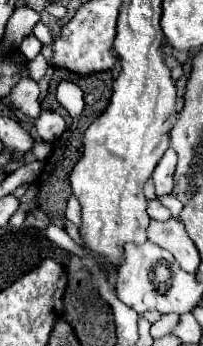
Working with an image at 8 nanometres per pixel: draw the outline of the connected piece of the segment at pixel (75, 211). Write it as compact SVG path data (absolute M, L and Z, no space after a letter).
M69 196L65 216L67 216L67 220L71 220L73 224L81 226L81 206L79 206L79 202L77 202L77 198L75 198L75 196Z

